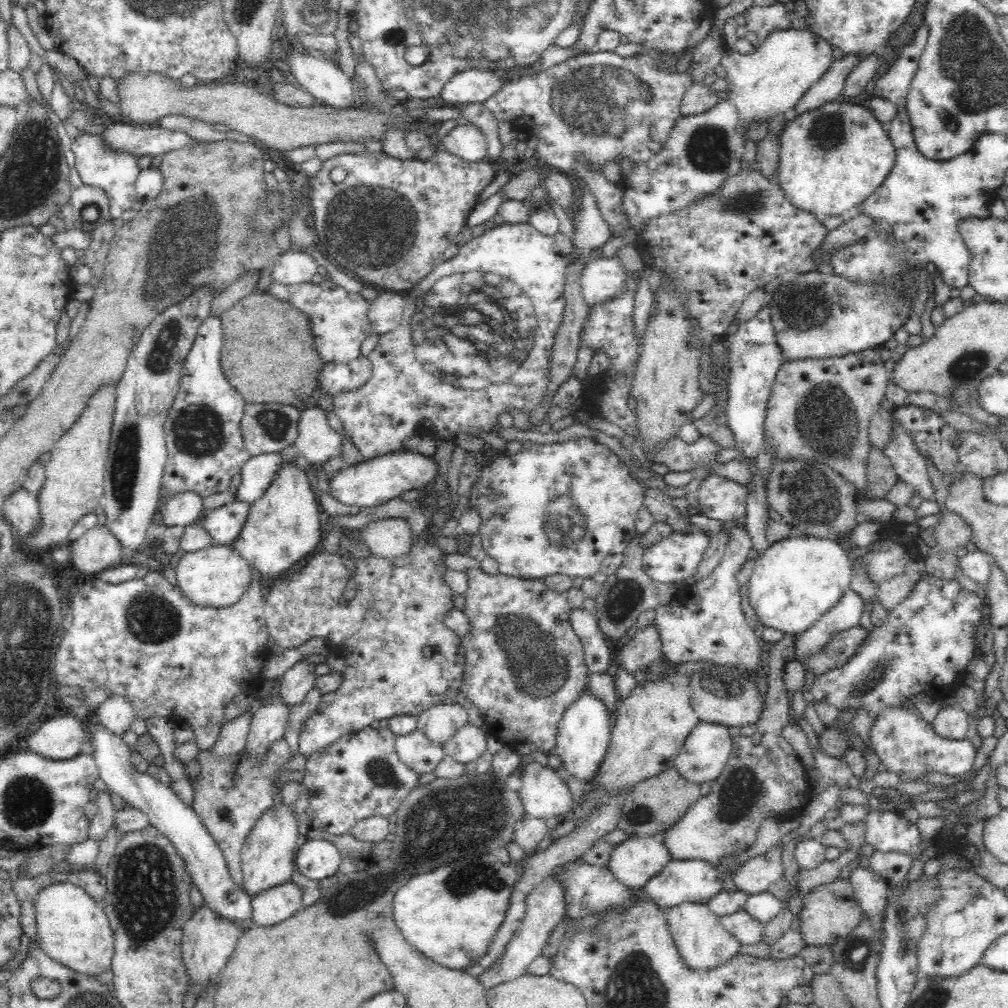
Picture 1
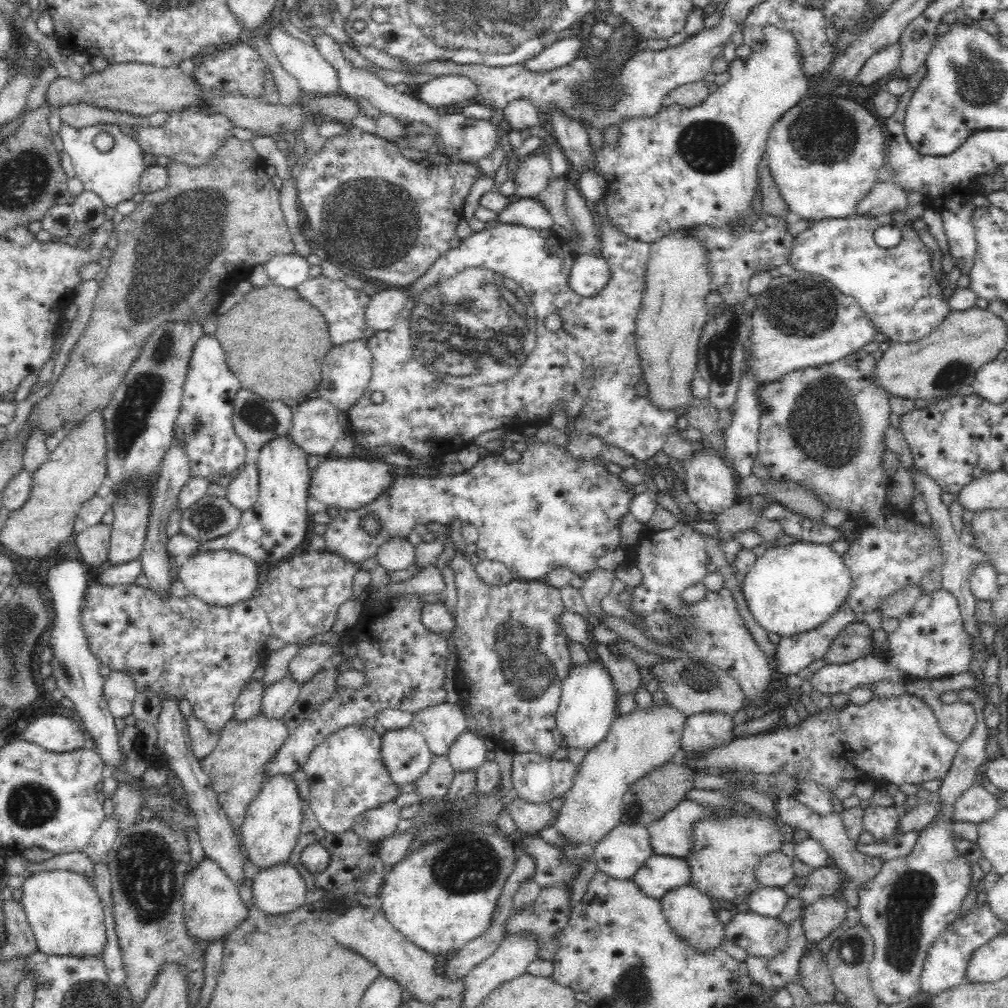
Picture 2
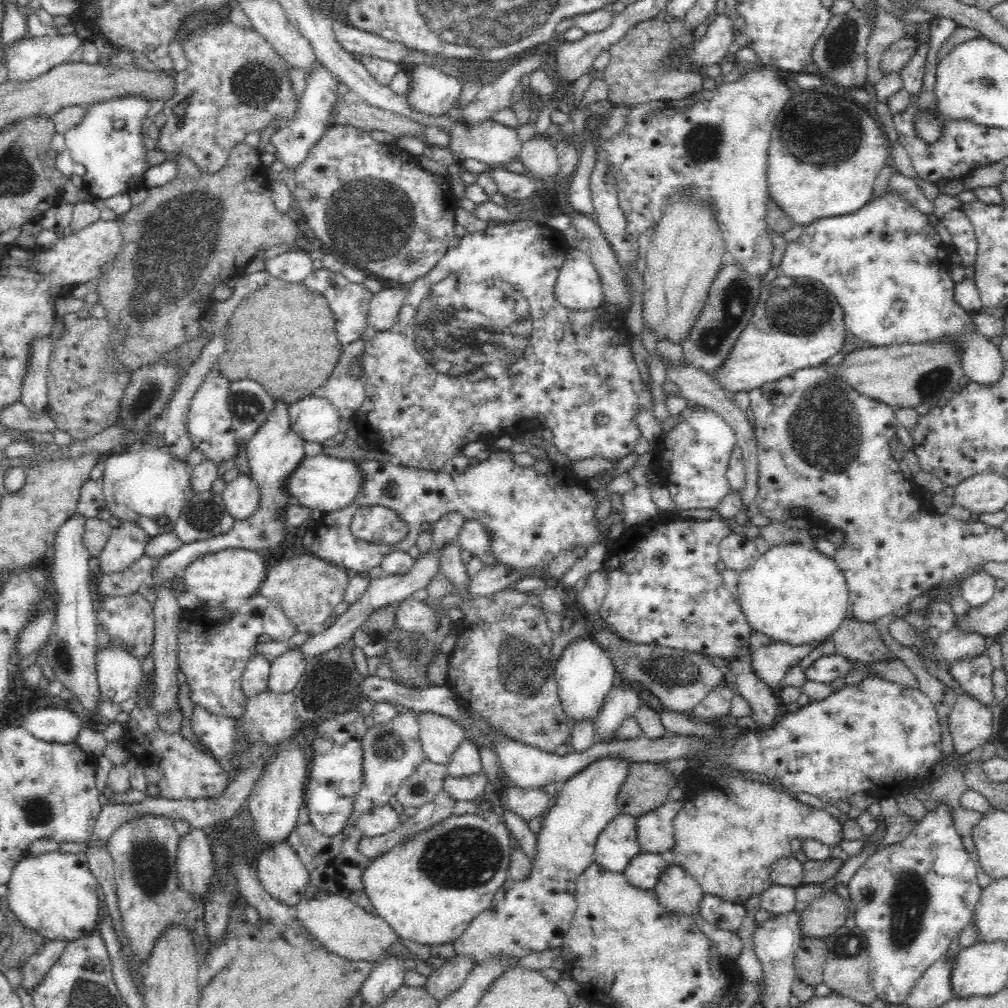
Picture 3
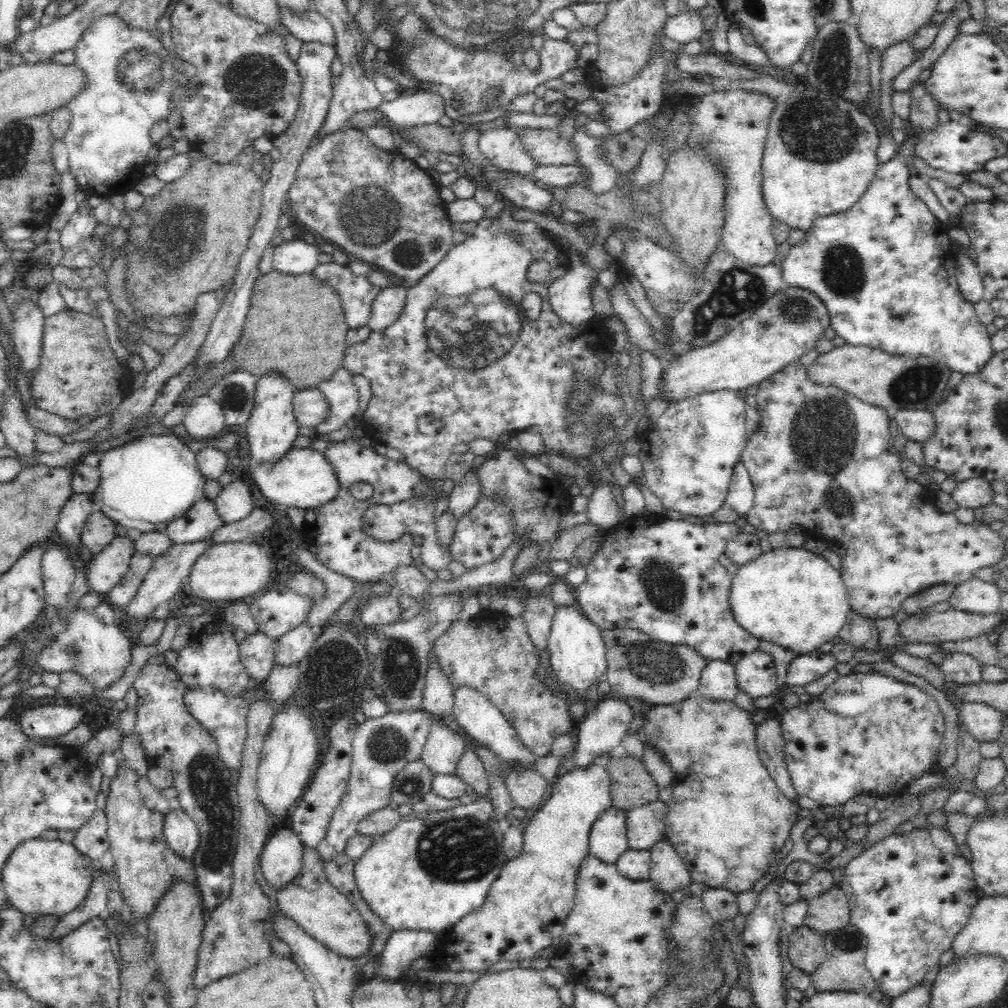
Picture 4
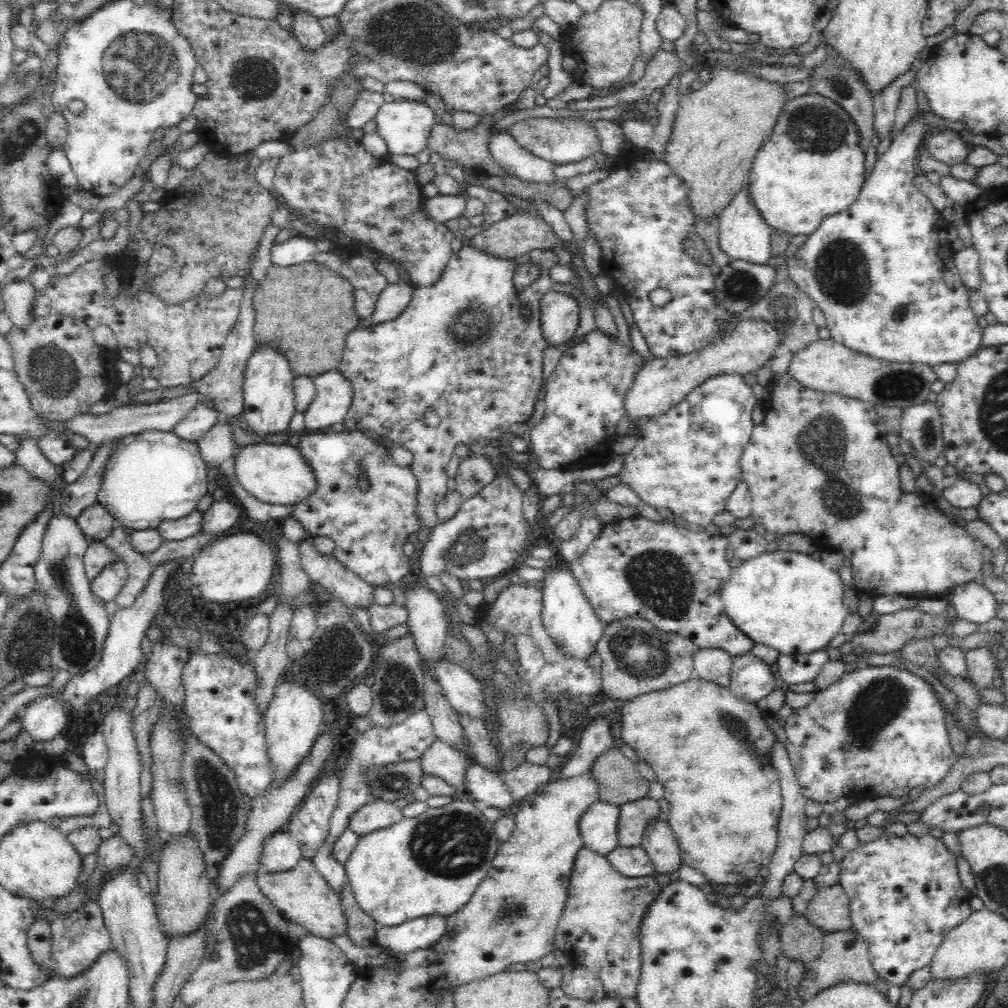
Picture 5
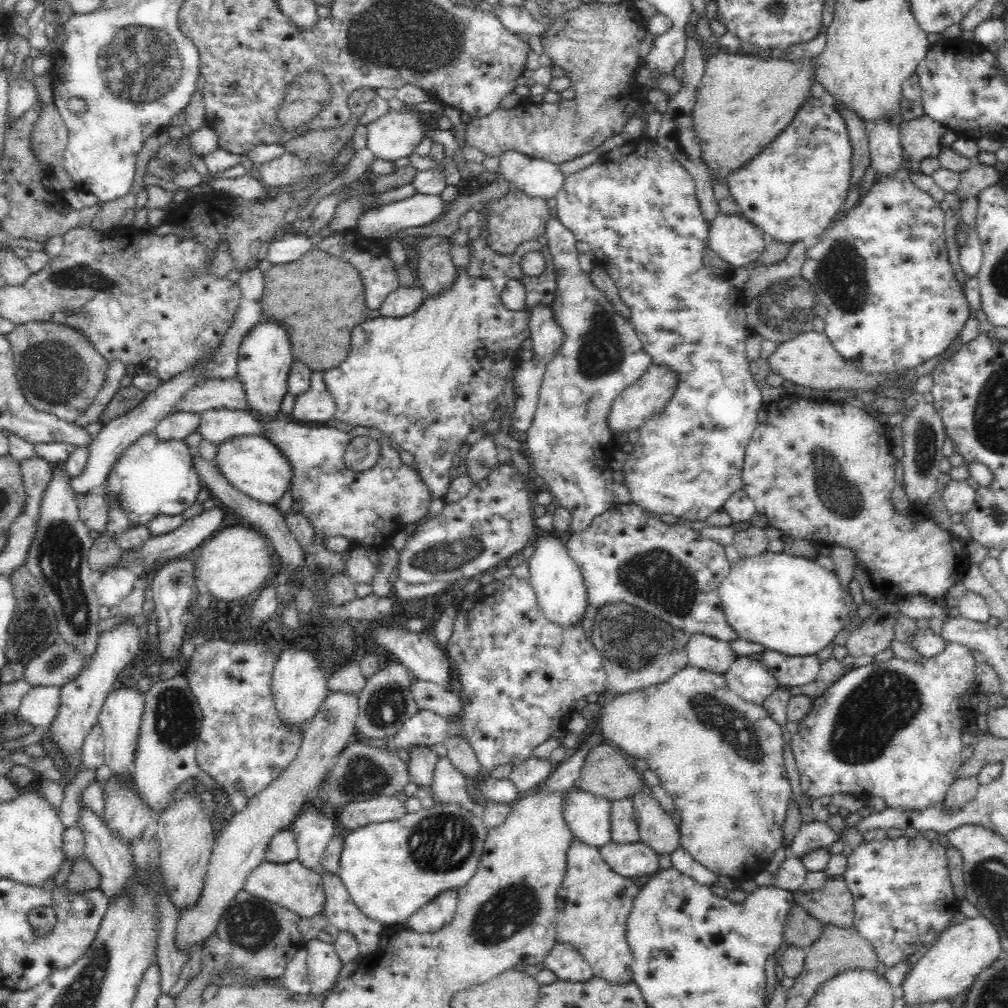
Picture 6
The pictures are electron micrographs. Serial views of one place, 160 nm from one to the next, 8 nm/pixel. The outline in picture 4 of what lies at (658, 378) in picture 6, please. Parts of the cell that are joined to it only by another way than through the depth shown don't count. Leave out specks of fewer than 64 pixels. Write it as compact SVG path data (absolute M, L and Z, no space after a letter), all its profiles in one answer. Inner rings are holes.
M790 287L769 299L754 315L718 340L702 348L674 354L663 368L660 394L656 398L662 398L670 406L685 398L722 388L743 393L748 386L759 384L786 364L798 360L806 350L812 350L816 340L822 338L824 328L830 326L826 306L810 291Z

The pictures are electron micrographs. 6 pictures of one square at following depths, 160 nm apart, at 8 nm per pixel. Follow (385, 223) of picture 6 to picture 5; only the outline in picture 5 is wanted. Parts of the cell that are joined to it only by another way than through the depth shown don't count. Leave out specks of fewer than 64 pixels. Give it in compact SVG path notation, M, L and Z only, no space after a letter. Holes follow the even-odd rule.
M463 194L460 195L436 195L434 197L423 197L420 213L430 217L432 221L446 223L456 220L462 216L466 199Z

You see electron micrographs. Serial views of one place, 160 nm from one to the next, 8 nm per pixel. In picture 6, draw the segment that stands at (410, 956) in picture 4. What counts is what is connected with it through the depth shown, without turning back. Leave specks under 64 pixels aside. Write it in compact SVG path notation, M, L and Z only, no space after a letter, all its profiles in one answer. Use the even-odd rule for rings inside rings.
M458 888L442 890L436 898L426 902L412 916L409 916L404 924L416 932L436 932L444 924L452 922L457 909Z

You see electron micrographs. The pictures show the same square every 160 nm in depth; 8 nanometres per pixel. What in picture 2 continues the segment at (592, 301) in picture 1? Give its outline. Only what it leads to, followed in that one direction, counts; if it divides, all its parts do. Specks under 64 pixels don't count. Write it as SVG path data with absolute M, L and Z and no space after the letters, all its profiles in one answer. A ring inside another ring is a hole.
M580 254L573 256L572 266L566 271L566 282L578 296L592 298L608 284L610 269L601 255Z

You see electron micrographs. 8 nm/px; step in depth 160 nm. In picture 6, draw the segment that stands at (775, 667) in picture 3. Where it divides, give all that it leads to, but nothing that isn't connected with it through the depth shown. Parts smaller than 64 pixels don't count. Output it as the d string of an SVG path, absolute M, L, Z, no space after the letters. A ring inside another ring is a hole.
M754 656L738 657L723 675L738 696L759 705L779 687L774 675Z

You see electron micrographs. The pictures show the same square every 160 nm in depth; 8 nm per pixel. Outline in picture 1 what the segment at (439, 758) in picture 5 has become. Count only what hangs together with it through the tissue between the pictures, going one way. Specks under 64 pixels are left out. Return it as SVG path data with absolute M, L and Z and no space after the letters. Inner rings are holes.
M440 703L422 710L416 717L416 729L440 746L447 743L467 723L466 709L458 703Z

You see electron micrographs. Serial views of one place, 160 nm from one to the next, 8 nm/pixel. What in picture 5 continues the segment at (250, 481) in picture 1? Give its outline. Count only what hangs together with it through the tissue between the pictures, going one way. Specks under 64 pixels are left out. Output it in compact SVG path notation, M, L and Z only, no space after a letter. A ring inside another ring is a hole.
M226 495L202 513L201 530L197 534L208 536L229 533L240 518L240 510L241 507L233 501L232 496Z

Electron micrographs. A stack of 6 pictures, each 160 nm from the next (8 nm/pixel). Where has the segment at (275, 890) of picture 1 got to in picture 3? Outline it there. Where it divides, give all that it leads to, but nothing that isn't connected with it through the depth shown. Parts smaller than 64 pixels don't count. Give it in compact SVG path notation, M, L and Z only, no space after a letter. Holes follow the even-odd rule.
M287 840L260 848L254 863L262 886L273 898L290 907L302 898L309 872Z

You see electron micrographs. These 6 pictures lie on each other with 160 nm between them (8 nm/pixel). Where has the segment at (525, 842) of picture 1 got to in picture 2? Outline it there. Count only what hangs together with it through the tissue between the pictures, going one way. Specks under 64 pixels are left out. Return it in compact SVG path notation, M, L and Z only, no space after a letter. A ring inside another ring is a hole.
M520 796L512 802L508 802L506 809L515 826L523 834L538 834L539 830L546 824L550 824L555 816L555 812L550 808L548 802L534 804Z

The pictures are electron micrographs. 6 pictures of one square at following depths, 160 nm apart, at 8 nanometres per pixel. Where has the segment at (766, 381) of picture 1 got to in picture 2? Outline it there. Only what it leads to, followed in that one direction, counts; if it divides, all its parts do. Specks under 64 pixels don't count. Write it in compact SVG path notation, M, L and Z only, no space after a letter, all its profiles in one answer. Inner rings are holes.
M743 373L732 406L732 422L724 430L726 456L734 476L740 478L751 474L758 454L758 418L762 413L756 395L759 385L750 373Z

